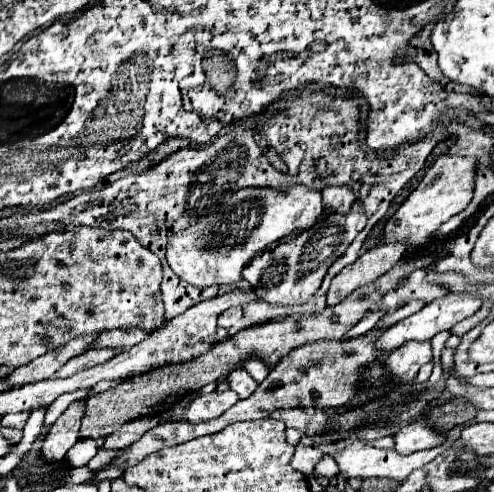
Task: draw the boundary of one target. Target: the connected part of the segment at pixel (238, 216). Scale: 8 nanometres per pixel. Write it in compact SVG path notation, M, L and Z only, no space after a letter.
M295 184L289 190L243 188L225 198L209 216L173 234L167 242L167 264L185 282L195 286L229 286L241 280L241 270L255 254L299 230L311 228L323 212L321 192Z

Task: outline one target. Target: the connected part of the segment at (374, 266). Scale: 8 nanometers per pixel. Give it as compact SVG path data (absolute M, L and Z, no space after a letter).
M389 242L389 244L379 244L371 250L367 250L363 256L359 256L353 264L345 266L333 280L329 292L327 292L327 304L335 306L341 302L345 296L349 296L355 288L361 284L369 284L371 280L383 276L393 268L397 260L403 258L407 250L407 242Z

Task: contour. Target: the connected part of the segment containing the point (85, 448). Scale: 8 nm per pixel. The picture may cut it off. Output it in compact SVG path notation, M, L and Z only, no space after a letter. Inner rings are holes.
M79 440L69 452L67 460L71 466L85 466L93 456L97 454L97 442L95 440Z

